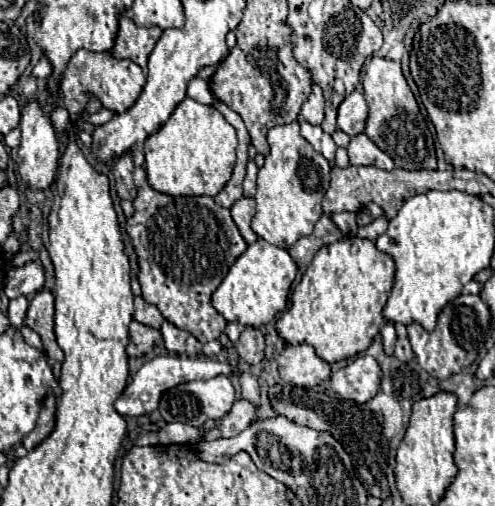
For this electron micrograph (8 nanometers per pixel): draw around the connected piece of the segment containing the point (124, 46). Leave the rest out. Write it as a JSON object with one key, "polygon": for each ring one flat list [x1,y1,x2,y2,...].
{"polygon":[[128,16,120,18,120,30,116,38,116,46,112,48,114,58,130,58,138,66,148,62,148,56,158,42,162,30,158,26,136,26]]}

